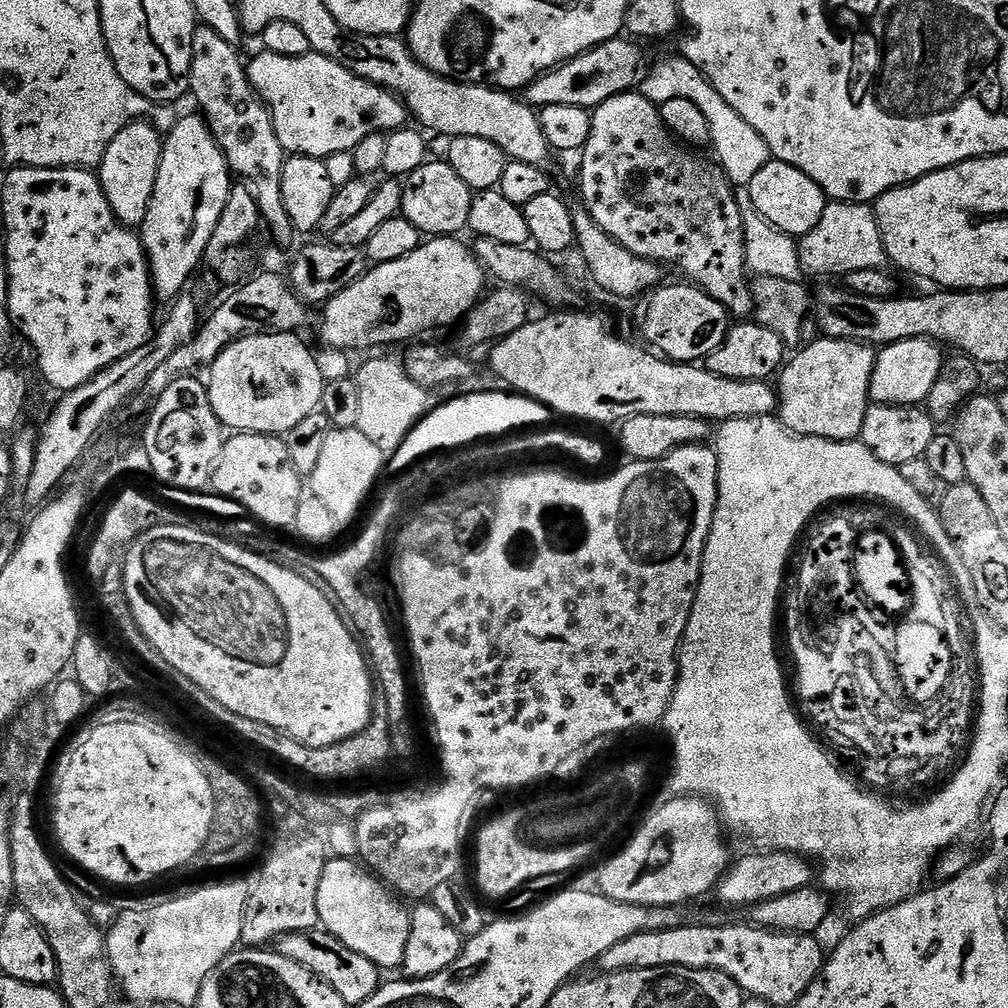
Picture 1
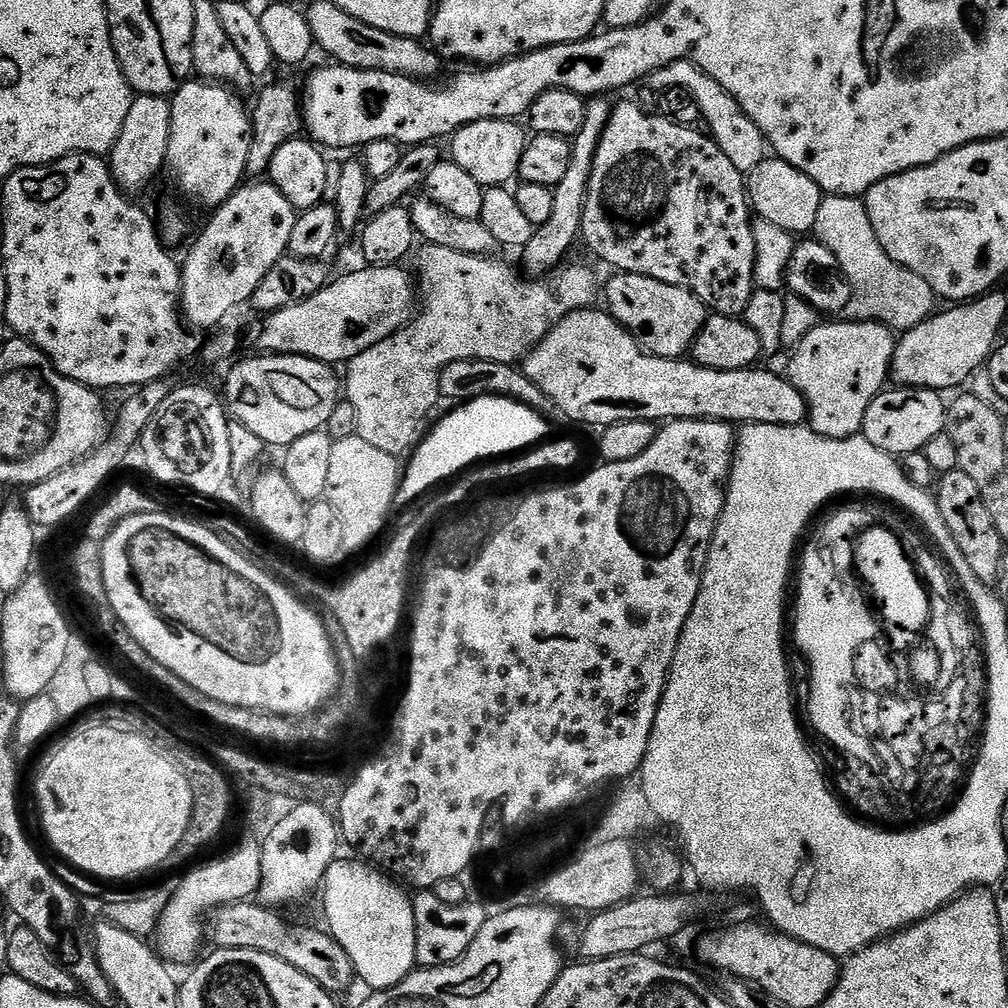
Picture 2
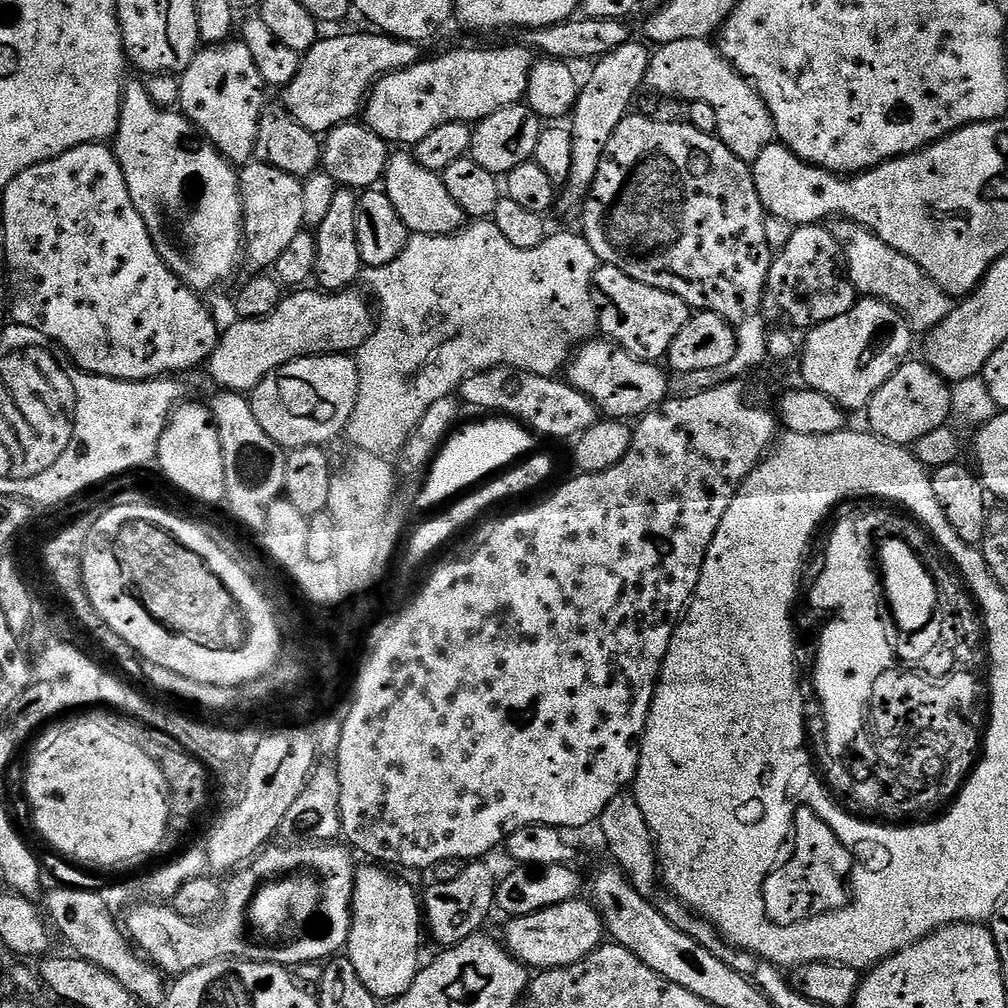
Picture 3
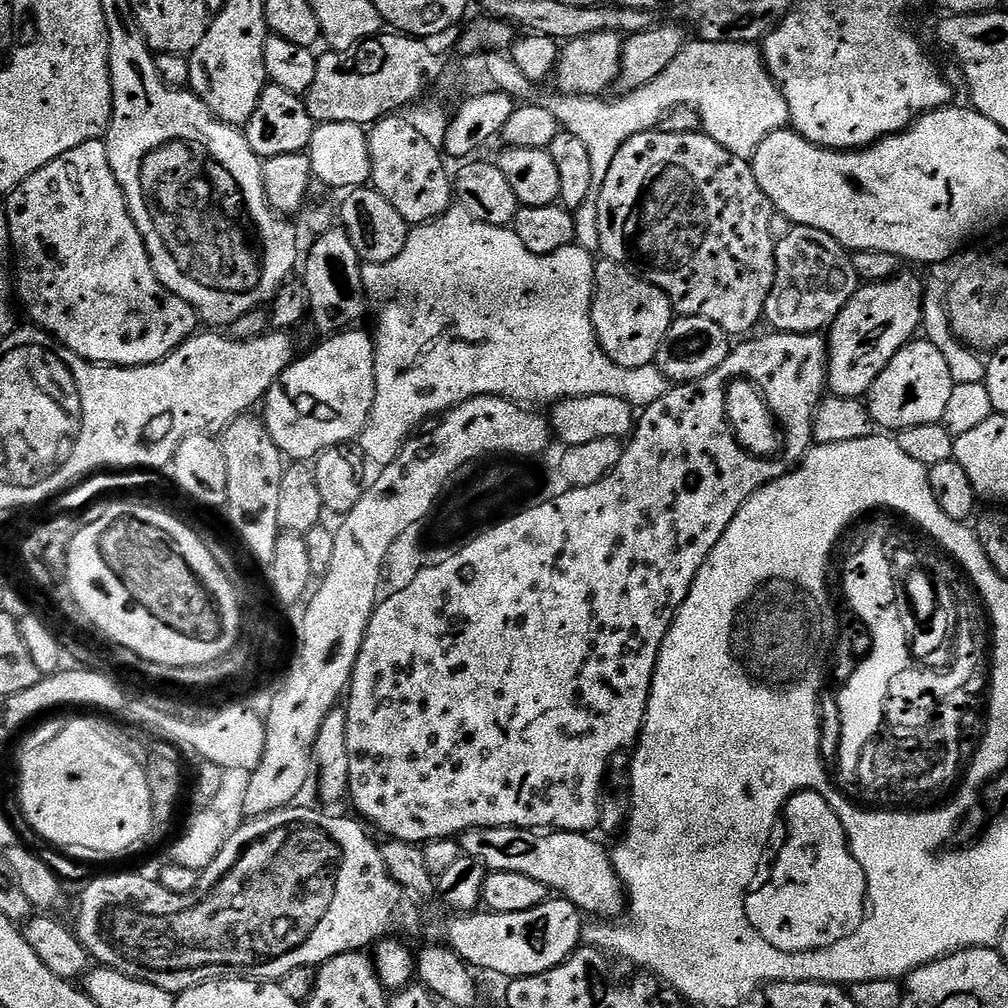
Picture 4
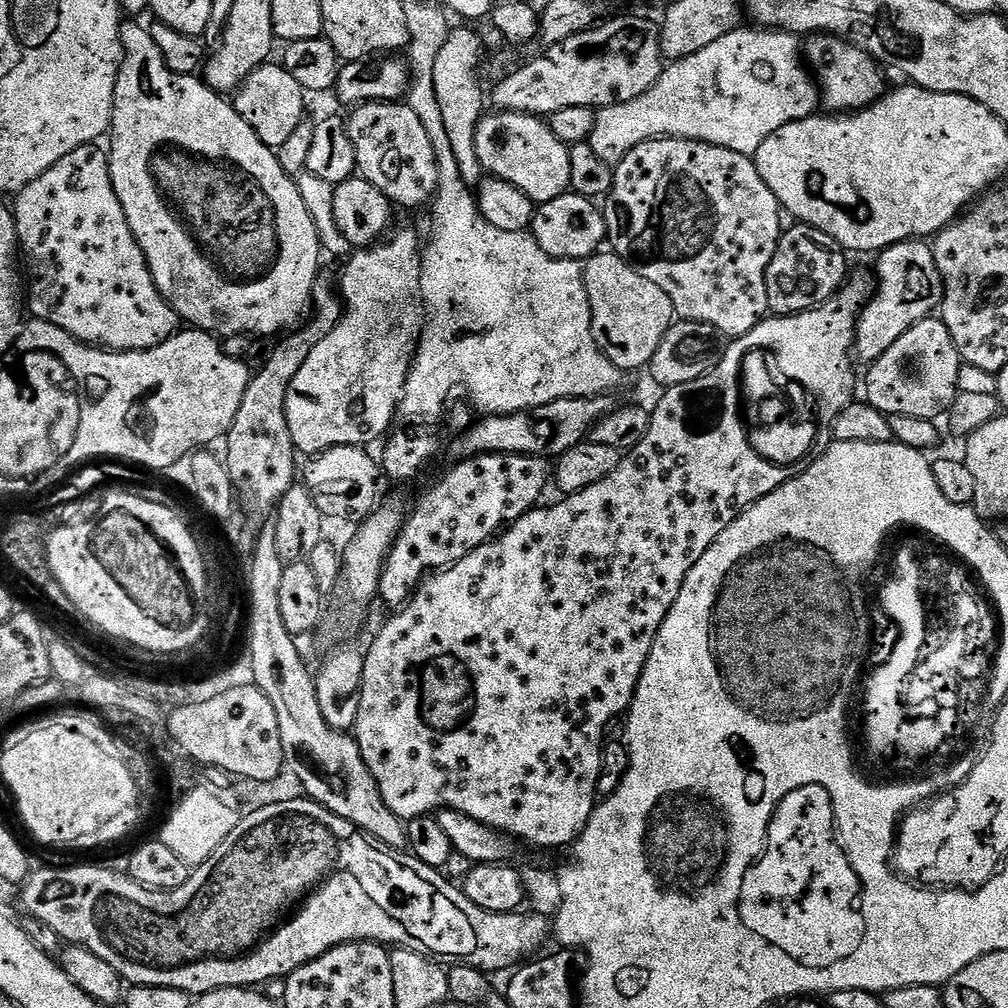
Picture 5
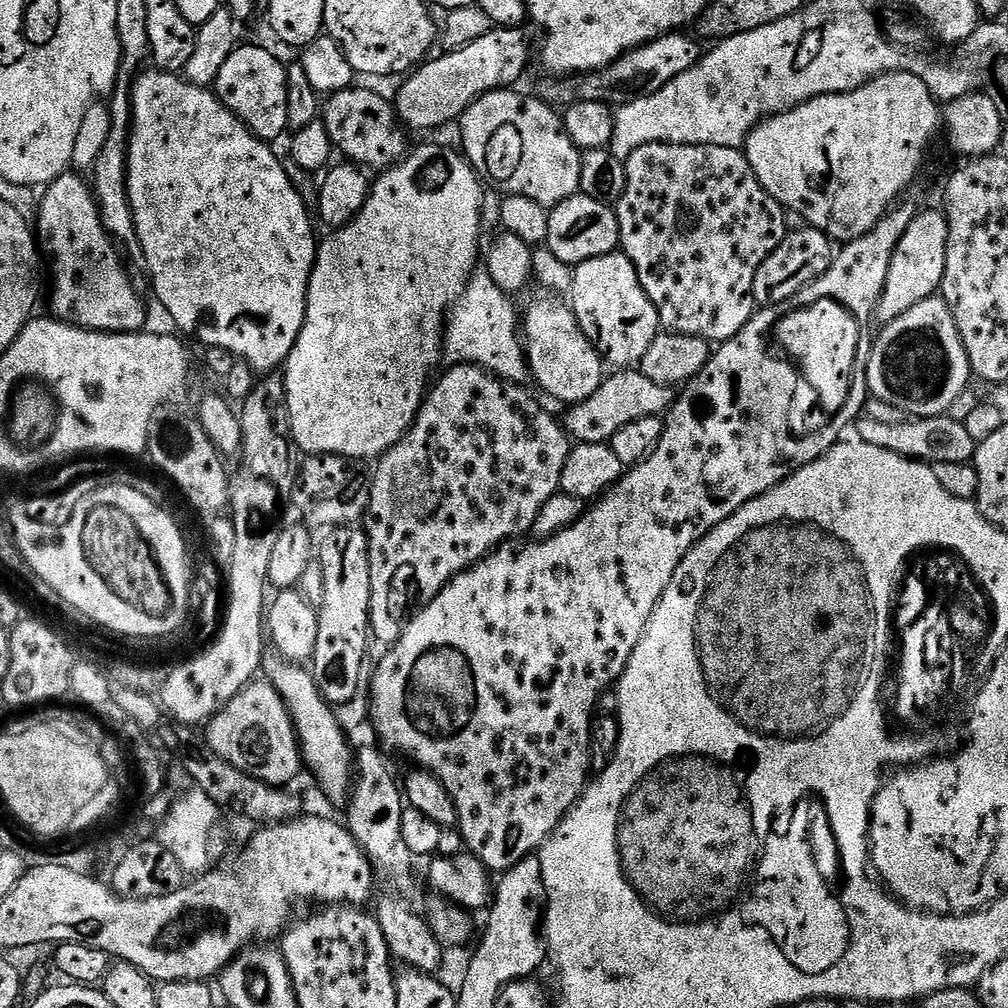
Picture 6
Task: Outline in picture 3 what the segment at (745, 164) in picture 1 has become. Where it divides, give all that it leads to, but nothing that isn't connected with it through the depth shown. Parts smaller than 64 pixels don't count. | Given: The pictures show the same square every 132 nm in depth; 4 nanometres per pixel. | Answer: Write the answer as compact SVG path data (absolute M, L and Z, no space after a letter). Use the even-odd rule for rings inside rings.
M683 40L665 44L660 52L649 57L645 83L668 96L685 96L688 100L701 100L712 107L716 115L716 128L720 140L740 160L749 162L758 158L766 146L776 140L774 118L756 93L756 88L732 63L720 53L719 47L708 40Z

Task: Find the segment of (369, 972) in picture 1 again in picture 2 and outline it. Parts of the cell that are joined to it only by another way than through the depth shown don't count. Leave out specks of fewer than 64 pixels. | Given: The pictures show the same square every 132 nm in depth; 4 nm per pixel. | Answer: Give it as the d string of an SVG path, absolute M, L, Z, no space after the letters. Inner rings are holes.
M237 902L214 908L206 917L207 943L212 943L213 949L249 948L274 954L282 958L282 962L294 966L294 970L318 982L329 994L346 991L351 986L352 980L357 979L357 974L349 954L346 954L346 950L339 942L323 927L307 928L304 924L287 924L276 912L279 911L260 902Z

